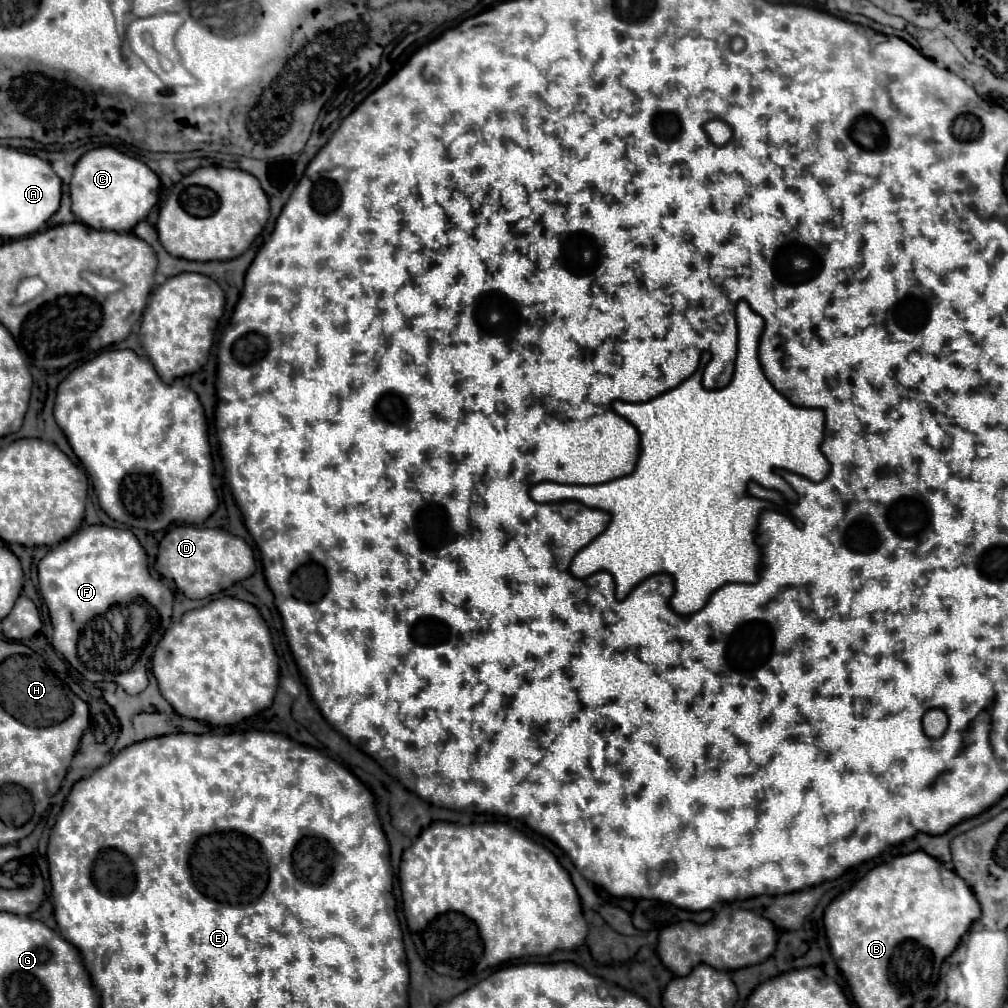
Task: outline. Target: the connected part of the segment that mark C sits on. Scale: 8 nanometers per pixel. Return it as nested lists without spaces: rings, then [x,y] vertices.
[[[110,146],[94,148],[86,152],[74,166],[74,176],[69,183],[72,212],[82,224],[90,228],[130,232],[158,202],[158,188],[160,178],[144,162]]]

